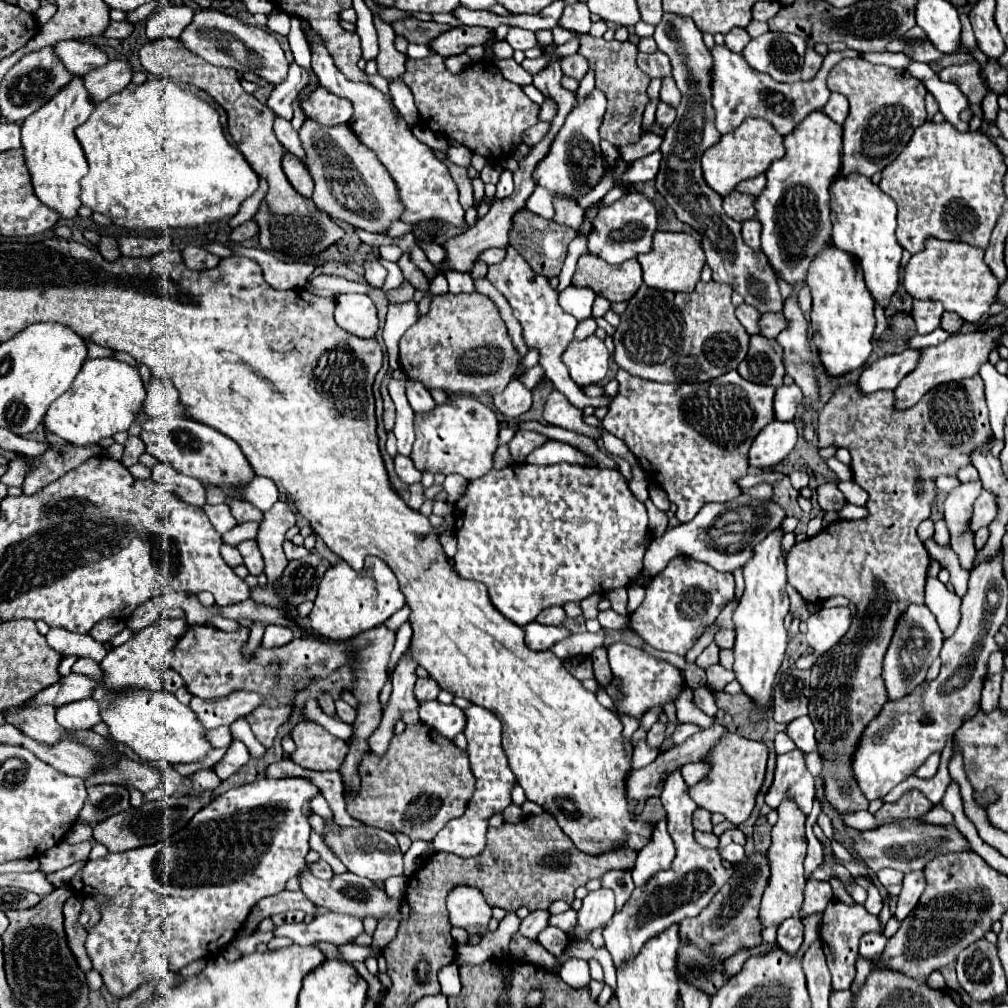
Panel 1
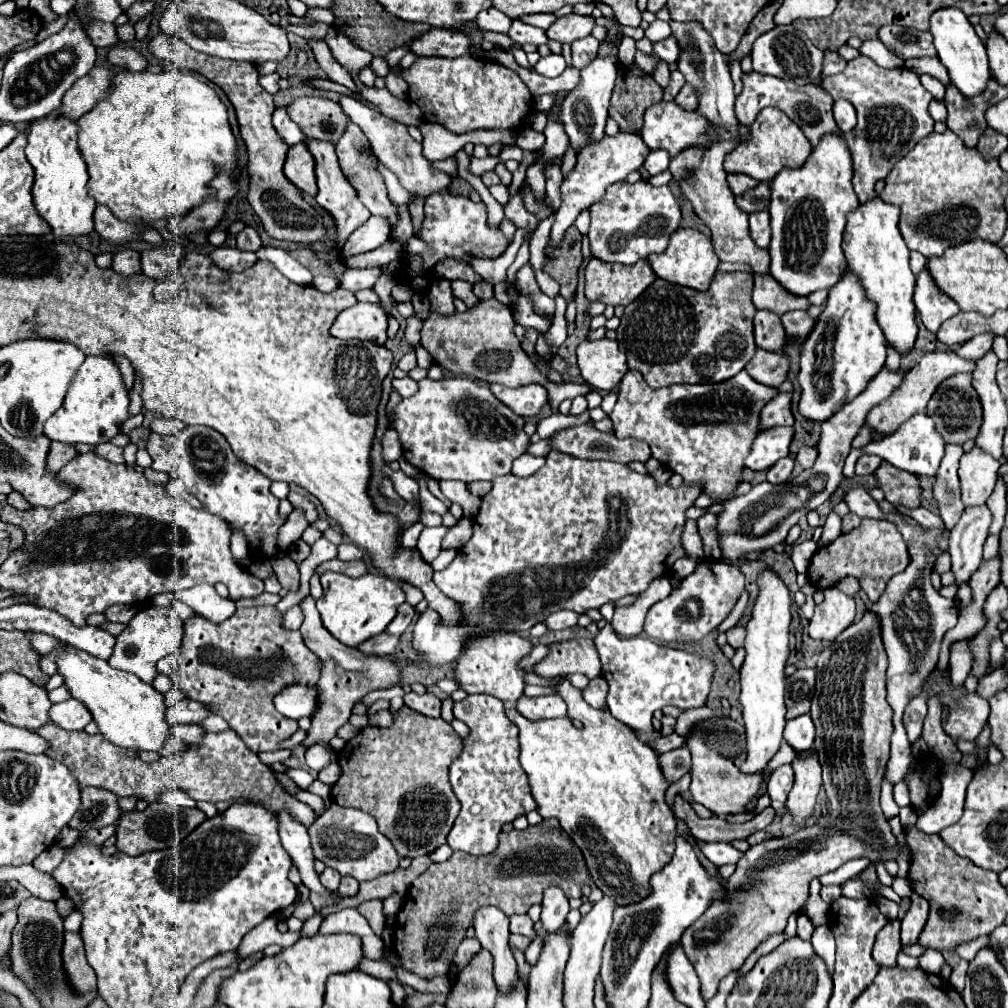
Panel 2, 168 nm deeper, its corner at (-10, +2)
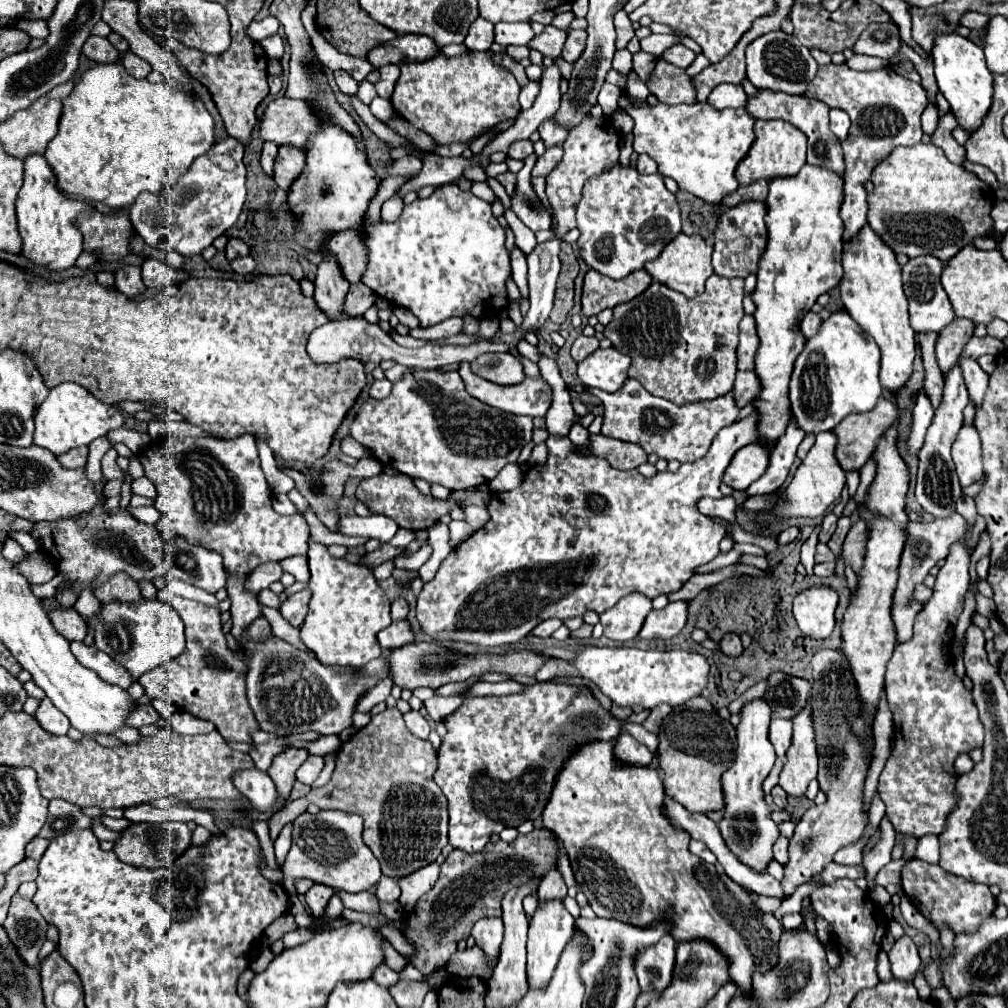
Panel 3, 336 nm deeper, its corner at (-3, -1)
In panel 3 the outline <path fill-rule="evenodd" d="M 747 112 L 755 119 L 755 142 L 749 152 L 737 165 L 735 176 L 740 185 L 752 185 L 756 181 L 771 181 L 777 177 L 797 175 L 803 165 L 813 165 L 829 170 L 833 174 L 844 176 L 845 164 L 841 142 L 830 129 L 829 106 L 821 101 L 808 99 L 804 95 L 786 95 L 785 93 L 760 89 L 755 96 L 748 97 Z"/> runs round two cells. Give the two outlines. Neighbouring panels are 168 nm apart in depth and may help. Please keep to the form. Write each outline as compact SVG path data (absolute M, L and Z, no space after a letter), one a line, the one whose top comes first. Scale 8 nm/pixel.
M760 89L755 96L748 97L746 108L755 120L783 120L797 127L808 138L806 164L829 170L841 178L844 176L845 164L841 142L830 129L830 108L825 103L808 99L804 95L793 96Z
M755 120L755 142L749 152L737 165L735 176L740 185L752 185L756 181L771 181L777 177L797 175L801 167L806 164L808 138L797 127L783 120Z

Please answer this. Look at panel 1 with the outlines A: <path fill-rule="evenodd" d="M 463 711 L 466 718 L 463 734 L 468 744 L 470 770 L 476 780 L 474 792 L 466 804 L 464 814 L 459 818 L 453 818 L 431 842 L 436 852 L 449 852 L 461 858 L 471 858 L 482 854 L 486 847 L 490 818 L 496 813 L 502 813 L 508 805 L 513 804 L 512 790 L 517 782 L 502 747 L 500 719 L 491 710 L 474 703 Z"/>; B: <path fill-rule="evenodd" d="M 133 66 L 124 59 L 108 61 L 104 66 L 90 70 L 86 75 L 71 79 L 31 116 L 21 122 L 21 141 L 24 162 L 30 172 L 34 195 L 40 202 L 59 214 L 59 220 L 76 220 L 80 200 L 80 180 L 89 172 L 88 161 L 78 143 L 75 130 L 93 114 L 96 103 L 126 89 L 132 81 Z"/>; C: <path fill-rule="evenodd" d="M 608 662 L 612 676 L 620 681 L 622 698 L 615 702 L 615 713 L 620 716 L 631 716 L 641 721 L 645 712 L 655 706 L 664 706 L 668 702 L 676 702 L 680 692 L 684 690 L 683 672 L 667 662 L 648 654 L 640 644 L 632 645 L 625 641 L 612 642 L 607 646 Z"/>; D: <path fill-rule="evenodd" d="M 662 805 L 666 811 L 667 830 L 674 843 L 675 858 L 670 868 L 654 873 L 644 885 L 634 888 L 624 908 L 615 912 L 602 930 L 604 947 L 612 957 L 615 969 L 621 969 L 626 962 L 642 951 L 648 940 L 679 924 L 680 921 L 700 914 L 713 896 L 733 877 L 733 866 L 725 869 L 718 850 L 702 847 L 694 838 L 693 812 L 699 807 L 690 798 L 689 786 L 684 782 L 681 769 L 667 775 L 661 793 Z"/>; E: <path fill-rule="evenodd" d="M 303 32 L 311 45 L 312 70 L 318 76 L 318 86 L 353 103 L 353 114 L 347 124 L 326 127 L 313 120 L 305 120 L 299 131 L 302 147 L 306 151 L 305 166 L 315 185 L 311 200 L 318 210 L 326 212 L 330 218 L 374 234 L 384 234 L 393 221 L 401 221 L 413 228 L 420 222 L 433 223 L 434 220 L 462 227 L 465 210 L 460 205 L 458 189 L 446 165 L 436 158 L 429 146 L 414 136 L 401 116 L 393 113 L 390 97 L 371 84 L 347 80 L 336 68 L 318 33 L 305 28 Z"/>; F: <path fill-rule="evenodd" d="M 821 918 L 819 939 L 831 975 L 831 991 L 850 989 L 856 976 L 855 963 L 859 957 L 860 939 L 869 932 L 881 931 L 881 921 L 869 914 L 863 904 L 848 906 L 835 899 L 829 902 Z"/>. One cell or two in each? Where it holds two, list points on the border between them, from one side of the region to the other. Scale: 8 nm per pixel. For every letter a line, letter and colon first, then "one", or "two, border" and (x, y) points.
A: one
B: two, border (81, 77), (85, 91), (95, 103)
C: one
D: one
E: two, border (347, 122), (350, 130), (377, 158), (397, 187), (398, 196), (403, 207), (399, 220)
F: one

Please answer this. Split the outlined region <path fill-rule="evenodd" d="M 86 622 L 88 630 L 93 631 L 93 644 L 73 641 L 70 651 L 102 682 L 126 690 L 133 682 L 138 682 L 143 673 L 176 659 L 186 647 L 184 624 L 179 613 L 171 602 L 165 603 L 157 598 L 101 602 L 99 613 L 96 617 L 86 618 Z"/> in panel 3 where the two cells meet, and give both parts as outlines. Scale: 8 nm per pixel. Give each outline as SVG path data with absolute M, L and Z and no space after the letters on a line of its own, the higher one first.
M139 599L133 602L101 602L96 617L86 618L88 630L93 631L93 644L129 670L134 682L143 673L162 663L176 659L186 647L184 624L171 602L159 599Z
M73 641L71 649L73 655L84 667L98 676L105 683L118 686L127 690L134 682L133 676L123 665L114 661L104 651L99 651L94 645L85 645L82 642Z

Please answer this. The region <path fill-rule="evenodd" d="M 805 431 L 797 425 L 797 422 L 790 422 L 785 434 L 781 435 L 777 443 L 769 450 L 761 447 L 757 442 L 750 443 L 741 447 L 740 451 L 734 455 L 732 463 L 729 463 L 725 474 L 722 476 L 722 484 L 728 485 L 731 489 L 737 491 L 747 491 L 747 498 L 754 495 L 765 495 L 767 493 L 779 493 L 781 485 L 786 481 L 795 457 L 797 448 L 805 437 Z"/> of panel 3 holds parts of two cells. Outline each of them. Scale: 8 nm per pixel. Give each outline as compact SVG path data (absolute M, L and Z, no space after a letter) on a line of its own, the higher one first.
M790 422L785 434L779 437L775 446L770 450L769 464L765 473L747 488L747 498L754 495L779 493L795 461L797 448L805 435L805 431L797 425L797 422Z
M757 442L741 447L729 463L722 484L728 485L737 491L747 490L749 485L757 481L769 464L770 450L761 447Z

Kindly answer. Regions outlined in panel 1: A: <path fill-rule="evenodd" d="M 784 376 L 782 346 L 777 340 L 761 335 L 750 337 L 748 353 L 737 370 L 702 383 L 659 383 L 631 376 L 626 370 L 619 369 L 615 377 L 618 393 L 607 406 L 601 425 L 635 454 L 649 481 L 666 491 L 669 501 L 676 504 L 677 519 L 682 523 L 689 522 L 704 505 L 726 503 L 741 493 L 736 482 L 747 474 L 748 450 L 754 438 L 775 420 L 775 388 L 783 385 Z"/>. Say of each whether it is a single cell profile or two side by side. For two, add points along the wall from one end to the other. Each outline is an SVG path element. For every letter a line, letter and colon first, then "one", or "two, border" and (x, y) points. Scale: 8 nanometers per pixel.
A: two, border (736, 371), (750, 381), (771, 385), (774, 388)

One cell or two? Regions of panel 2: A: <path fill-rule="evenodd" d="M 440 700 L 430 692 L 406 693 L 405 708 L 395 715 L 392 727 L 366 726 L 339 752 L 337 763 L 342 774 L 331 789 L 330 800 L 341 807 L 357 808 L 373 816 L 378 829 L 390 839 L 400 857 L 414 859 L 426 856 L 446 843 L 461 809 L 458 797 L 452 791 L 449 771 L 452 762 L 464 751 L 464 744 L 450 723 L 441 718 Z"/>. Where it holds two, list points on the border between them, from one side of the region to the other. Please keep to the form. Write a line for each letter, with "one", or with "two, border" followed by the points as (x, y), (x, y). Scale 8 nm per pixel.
A: two, border (405, 707), (410, 707), (424, 715), (440, 717)

